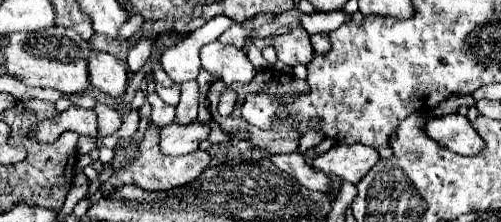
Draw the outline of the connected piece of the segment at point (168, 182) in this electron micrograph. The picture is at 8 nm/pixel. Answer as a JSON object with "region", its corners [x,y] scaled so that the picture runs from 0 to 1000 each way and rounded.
{"region":[[[297,563],[289,590],[289,617],[269,689],[269,725],[242,752],[238,770],[230,770],[222,788],[222,806],[202,842],[206,878],[222,878],[226,860],[234,860],[246,833],[269,833],[281,851],[349,851],[361,833],[373,833],[381,815],[389,815],[421,730],[421,703],[411,680],[385,680],[377,698],[365,707],[325,707],[317,680],[317,572],[313,563]]]}

